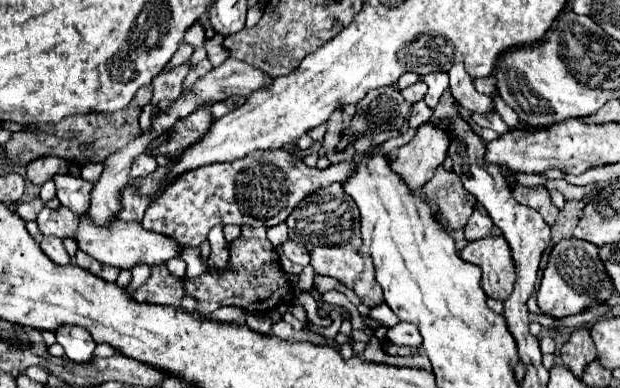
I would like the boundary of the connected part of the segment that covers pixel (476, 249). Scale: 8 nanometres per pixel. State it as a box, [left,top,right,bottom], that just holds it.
[459,236,517,300]

